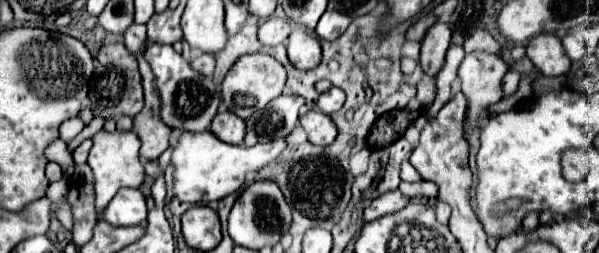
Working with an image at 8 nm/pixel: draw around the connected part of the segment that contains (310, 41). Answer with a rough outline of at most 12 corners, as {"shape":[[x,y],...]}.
{"shape":[[304,28],[286,40],[290,62],[298,70],[318,66],[320,40]]}

